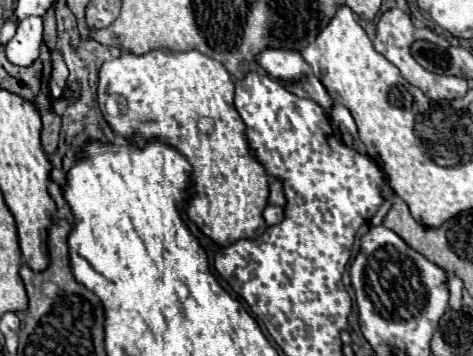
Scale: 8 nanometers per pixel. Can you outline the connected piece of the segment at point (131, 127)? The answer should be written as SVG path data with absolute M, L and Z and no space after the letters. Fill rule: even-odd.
M153 50L143 56L135 54L121 54L119 58L113 58L103 64L101 78L99 78L99 90L97 90L99 106L103 110L103 118L109 122L111 130L119 134L121 138L133 140L139 148L153 140L161 140L163 144L179 150L191 164L191 186L187 194L193 194L187 200L187 216L197 224L197 228L209 236L219 246L229 246L241 238L253 240L261 236L267 226L261 218L263 208L267 206L269 196L269 176L265 168L253 158L247 146L245 138L245 124L239 118L235 106L233 106L233 80L225 66L197 50L189 52L171 52L171 50ZM109 94L123 94L129 102L127 114L113 118L105 112L105 98ZM201 116L209 116L215 120L215 130L209 136L203 136L197 130L197 120Z

